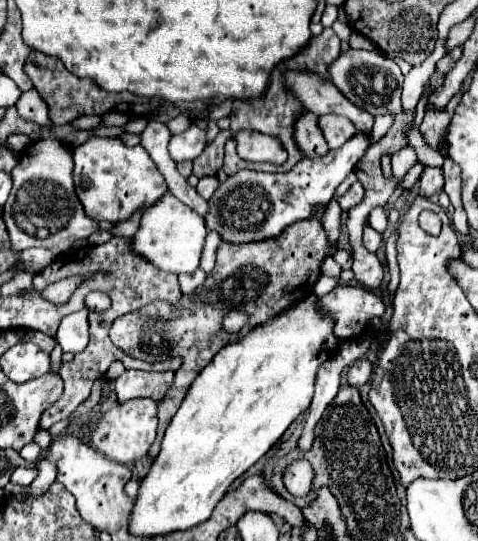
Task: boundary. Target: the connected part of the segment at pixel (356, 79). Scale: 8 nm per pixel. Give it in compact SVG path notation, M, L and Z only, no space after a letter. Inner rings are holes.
M352 50L340 52L340 56L328 66L330 82L358 108L370 112L372 116L378 114L398 114L402 110L400 106L400 94L402 94L402 72L398 64L392 58L386 58L378 52L366 52L366 50ZM372 78L384 78L386 80L386 92L374 92L372 90Z

